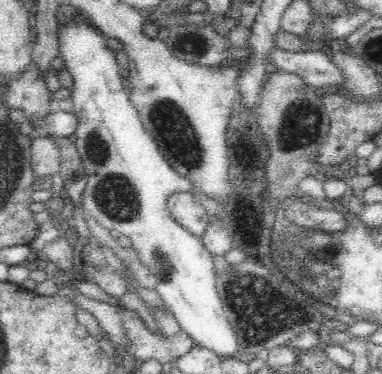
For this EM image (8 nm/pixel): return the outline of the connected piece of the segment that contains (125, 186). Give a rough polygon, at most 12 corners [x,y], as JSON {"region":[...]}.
{"region":[[59,28],[78,207],[130,238],[193,345],[239,355],[214,258],[107,36]]}

